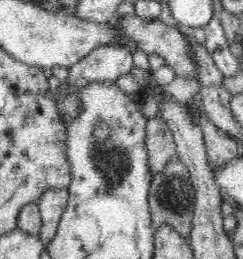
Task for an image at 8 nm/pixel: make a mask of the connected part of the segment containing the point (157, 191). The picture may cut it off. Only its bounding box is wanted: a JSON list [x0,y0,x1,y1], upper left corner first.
[149,161,195,237]

